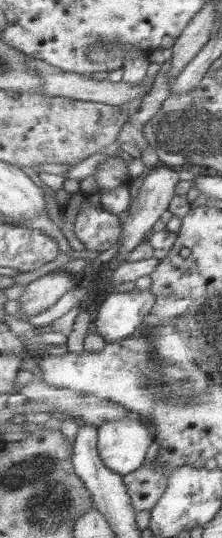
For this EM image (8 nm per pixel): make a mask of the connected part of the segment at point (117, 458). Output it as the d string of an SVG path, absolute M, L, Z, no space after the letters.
M127 417L100 426L100 453L106 465L122 477L147 468L147 453L156 441L141 417Z

